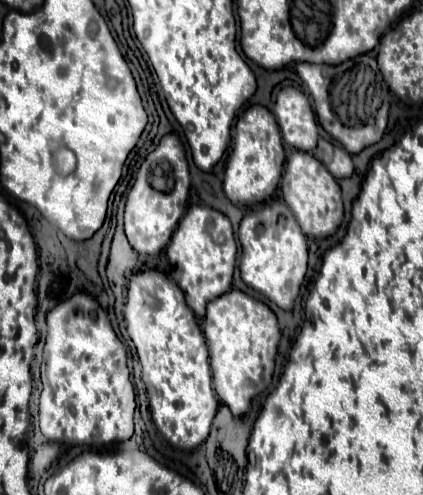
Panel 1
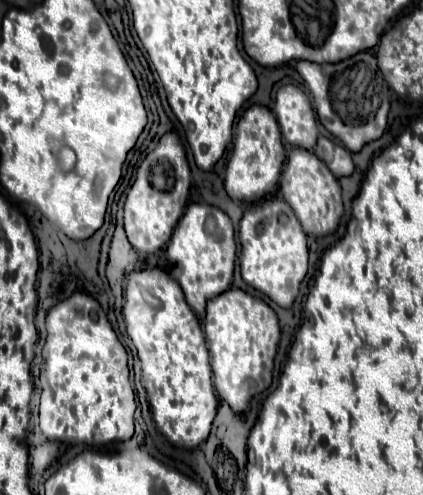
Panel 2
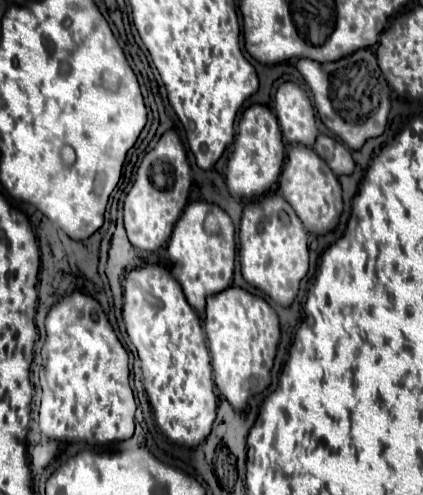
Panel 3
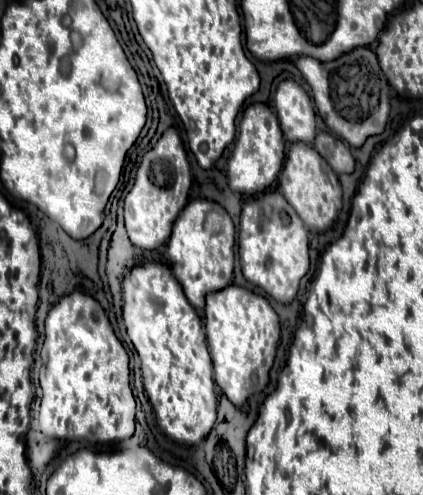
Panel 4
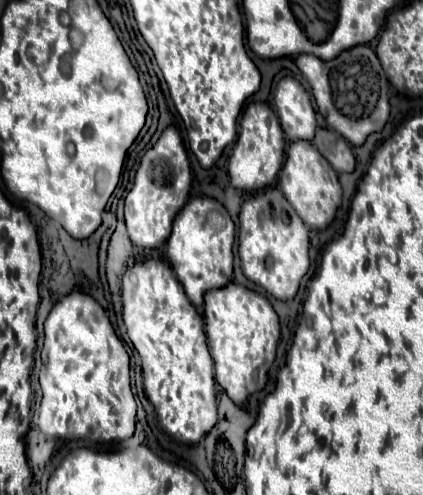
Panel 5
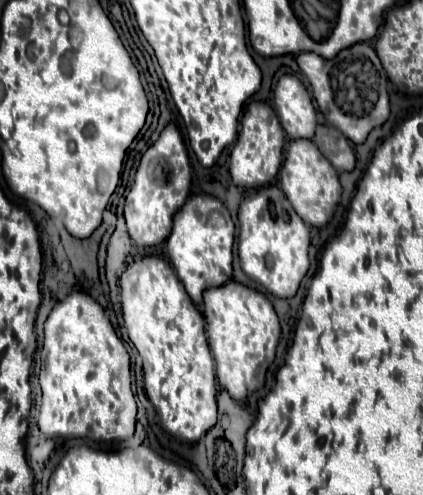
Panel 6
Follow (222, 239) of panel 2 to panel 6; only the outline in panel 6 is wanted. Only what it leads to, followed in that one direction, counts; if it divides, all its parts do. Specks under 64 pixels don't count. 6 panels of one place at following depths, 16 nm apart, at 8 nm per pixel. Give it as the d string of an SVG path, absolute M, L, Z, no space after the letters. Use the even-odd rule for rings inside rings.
M208 194L192 196L176 214L172 234L166 242L168 260L196 306L202 306L204 290L224 286L228 280L232 280L232 246L234 222L218 198Z

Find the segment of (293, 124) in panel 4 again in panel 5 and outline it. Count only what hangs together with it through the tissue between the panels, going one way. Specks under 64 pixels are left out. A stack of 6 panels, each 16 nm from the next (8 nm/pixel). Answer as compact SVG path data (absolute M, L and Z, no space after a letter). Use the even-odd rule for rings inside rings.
M284 78L274 94L280 126L290 142L312 142L316 134L316 112L308 92L294 78Z

